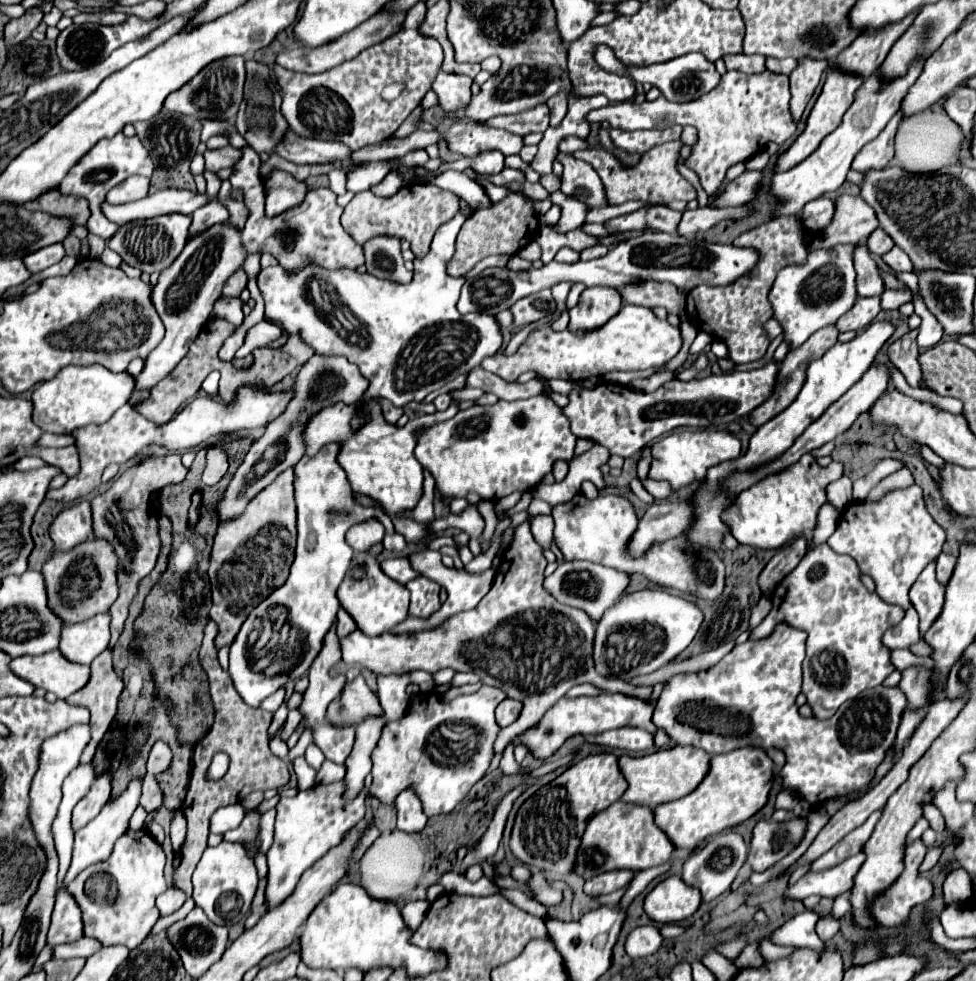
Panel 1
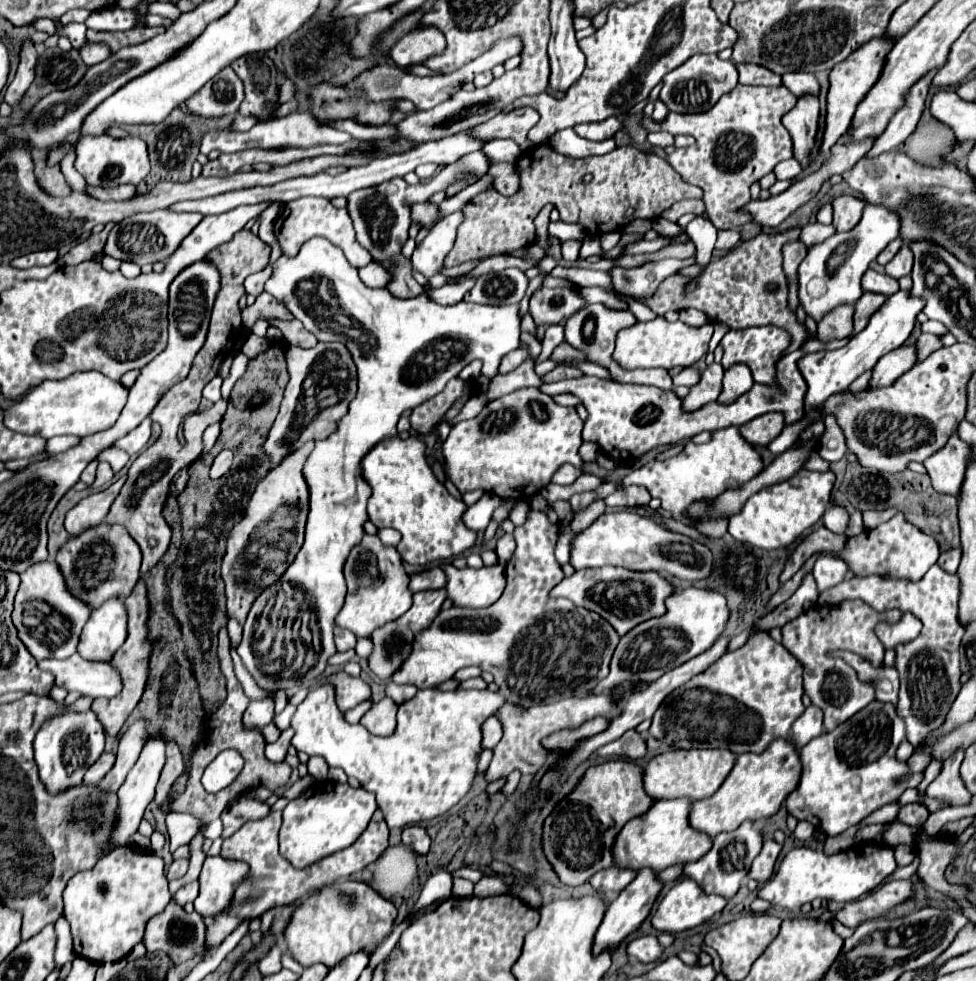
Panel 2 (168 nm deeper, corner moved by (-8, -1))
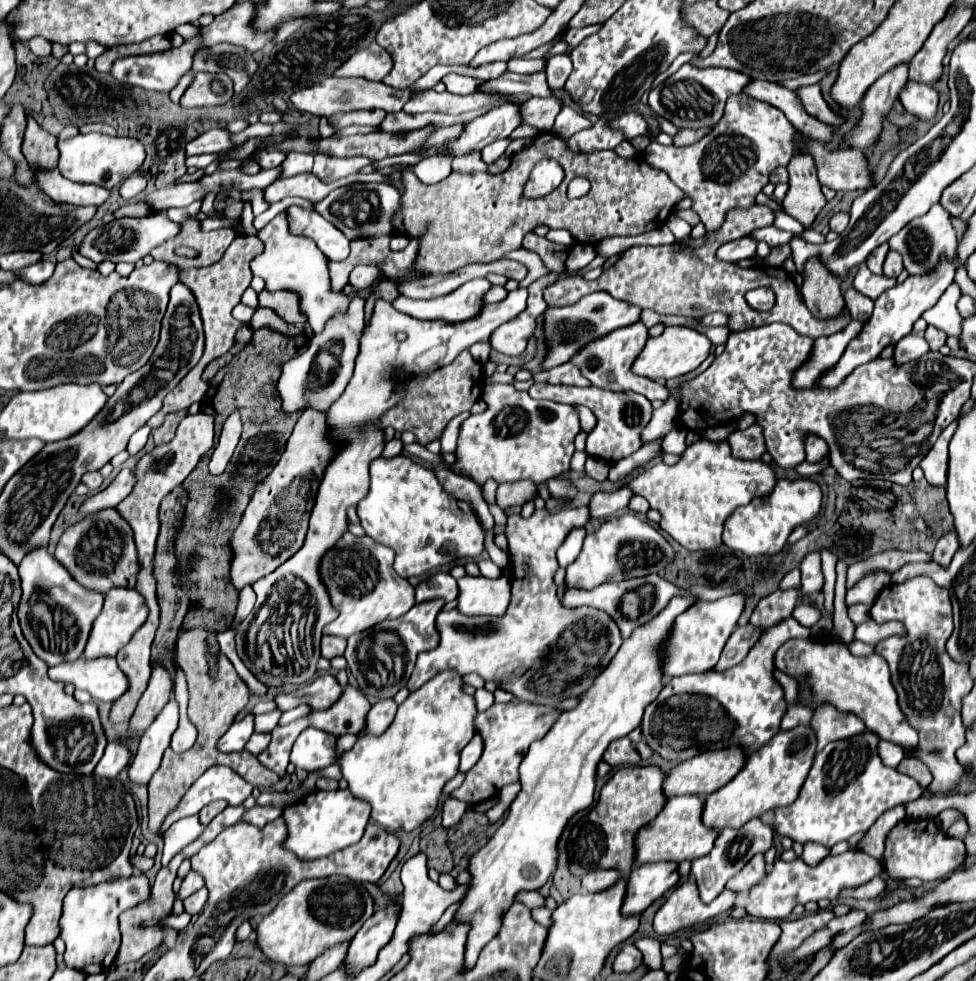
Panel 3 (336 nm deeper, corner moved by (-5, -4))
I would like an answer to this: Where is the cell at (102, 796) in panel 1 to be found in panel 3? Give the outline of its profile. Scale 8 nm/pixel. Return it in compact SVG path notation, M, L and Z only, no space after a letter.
M152 664L152 674L148 680L148 688L142 694L132 718L130 718L130 732L142 736L142 732L150 726L150 720L164 708L164 704L172 698L174 682L170 672L164 666Z

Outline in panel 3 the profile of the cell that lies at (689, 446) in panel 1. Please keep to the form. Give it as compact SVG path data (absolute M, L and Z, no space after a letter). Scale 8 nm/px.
M698 440L680 458L678 464L666 466L658 462L640 476L632 478L628 486L650 502L662 514L660 528L668 532L686 550L714 550L722 546L724 520L738 506L750 504L754 498L768 496L776 486L776 474L770 464L762 460L738 460L730 454L728 442Z

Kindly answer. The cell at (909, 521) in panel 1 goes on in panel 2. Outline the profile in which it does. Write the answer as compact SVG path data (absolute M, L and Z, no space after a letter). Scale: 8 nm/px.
M897 513L891 521L875 527L875 529L865 529L863 533L847 539L845 547L839 553L831 553L851 567L851 571L859 577L869 577L869 575L881 575L885 579L909 579L909 581L919 581L931 565L941 555L939 543L935 537L923 533L917 525L909 523L905 513Z

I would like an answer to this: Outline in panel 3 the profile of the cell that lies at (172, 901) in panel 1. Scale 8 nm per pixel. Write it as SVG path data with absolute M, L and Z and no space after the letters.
M190 870L190 872L184 876L184 880L182 880L182 886L180 886L180 894L178 894L178 898L184 900L186 896L194 894L194 892L200 890L202 886L204 886L204 878L202 878L202 874L198 874L196 870Z

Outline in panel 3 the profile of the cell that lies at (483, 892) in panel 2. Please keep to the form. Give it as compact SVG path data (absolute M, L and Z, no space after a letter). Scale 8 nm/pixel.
M520 892L520 894L518 894L518 900L520 900L522 904L526 904L530 910L532 910L532 908L542 908L544 902L546 902L546 898L544 898L540 892Z

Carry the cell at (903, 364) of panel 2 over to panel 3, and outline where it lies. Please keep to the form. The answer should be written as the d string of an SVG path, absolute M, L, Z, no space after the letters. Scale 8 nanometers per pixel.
M908 334L896 344L894 360L896 360L896 364L904 364L904 362L910 362L910 360L916 360L918 356L924 356L928 350L930 350L930 346L924 340L924 336Z

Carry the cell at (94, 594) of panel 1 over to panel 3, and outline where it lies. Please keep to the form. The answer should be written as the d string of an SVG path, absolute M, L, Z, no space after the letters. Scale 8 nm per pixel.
M116 508L94 512L80 522L68 526L56 546L54 556L74 576L74 580L90 590L106 594L110 588L136 586L136 574L140 566L134 546L134 534L130 524L118 514Z

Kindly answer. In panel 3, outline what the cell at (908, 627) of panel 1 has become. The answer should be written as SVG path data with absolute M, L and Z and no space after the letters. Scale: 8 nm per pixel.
M868 618L866 622L862 622L862 624L856 626L854 638L860 640L860 642L866 642L866 644L876 644L878 640L884 640L884 638L888 638L892 634L902 634L902 632L904 632L904 628L898 622L874 624L874 620Z

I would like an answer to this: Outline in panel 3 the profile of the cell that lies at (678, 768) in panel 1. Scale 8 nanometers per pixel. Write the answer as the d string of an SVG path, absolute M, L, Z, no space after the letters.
M728 746L722 750L710 750L710 752L702 752L682 764L678 764L676 768L672 768L672 772L668 774L666 782L664 782L664 794L668 798L672 796L682 796L682 794L696 794L696 796L708 796L714 790L722 788L724 784L728 784L746 764L748 754L744 752L744 748L740 746Z

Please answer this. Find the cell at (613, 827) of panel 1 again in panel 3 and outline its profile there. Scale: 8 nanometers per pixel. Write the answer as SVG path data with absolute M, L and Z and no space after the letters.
M700 796L670 798L664 810L636 834L636 862L638 864L660 862L660 860L682 862L706 856L714 846L718 830L706 828L702 824L702 810L704 810L704 800Z

